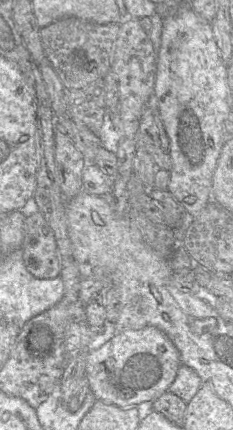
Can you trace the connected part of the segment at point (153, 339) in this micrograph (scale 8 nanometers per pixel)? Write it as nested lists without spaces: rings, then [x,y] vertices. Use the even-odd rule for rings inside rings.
[[[148,326],[116,333],[100,348],[90,351],[86,358],[86,375],[97,400],[122,408],[136,407],[168,391],[181,364],[179,352],[167,335]]]

